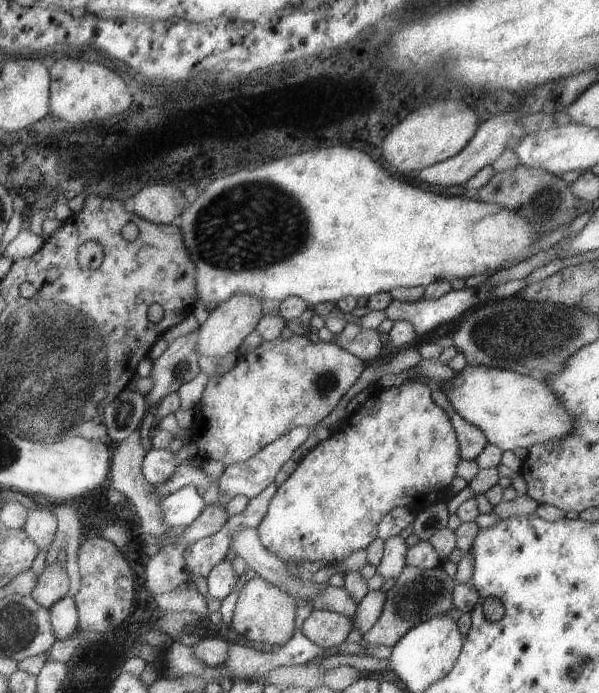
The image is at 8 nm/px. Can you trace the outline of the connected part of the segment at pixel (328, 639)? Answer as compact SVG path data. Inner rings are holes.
M313 609L301 624L301 634L321 648L331 648L345 641L352 627L349 617L333 611Z

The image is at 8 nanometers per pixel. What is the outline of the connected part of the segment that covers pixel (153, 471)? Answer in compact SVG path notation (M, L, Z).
M149 449L141 459L141 472L150 485L163 484L179 466L168 449Z

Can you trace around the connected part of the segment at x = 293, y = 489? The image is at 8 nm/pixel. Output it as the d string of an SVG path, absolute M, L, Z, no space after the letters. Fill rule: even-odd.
M405 381L386 390L378 388L373 396L366 399L363 406L358 408L358 411L347 416L345 421L334 428L327 438L317 441L315 446L296 464L296 468L287 479L276 488L273 496L269 499L265 514L261 517L258 525L254 527L261 546L277 558L289 563L309 560L309 562L322 562L325 566L333 566L340 563L343 558L347 558L351 552L365 550L374 537L377 537L376 528L380 518L392 508L408 507L417 511L424 506L436 503L438 500L446 500L448 486L451 484L451 480L455 478L455 466L461 458L454 426L445 412L431 400L431 388L431 386L419 381Z

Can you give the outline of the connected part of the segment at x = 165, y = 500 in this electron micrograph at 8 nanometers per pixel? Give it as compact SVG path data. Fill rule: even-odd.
M193 485L182 486L163 496L160 502L162 519L168 524L168 528L191 524L205 506L198 489Z

